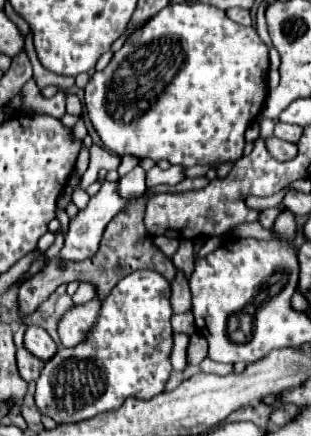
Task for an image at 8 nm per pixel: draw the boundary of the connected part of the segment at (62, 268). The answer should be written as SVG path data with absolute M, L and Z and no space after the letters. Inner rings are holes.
M145 196L135 198L129 202L129 206L125 206L125 210L121 210L121 214L117 214L113 218L113 222L109 222L109 226L105 228L101 246L97 250L97 254L89 260L83 262L69 262L69 260L61 260L61 258L53 258L39 274L35 274L31 280L25 280L19 286L19 308L23 314L31 314L57 286L61 284L69 284L69 282L89 282L95 286L97 298L103 302L109 296L109 290L113 290L113 286L125 278L127 274L135 272L135 270L155 270L159 272L167 282L173 282L173 276L177 274L177 268L173 266L171 258L167 258L163 252L159 252L159 248L153 244L149 232L143 226L143 214L145 214ZM143 248L145 248L145 262L143 262ZM127 260L129 260L129 272L127 272Z

